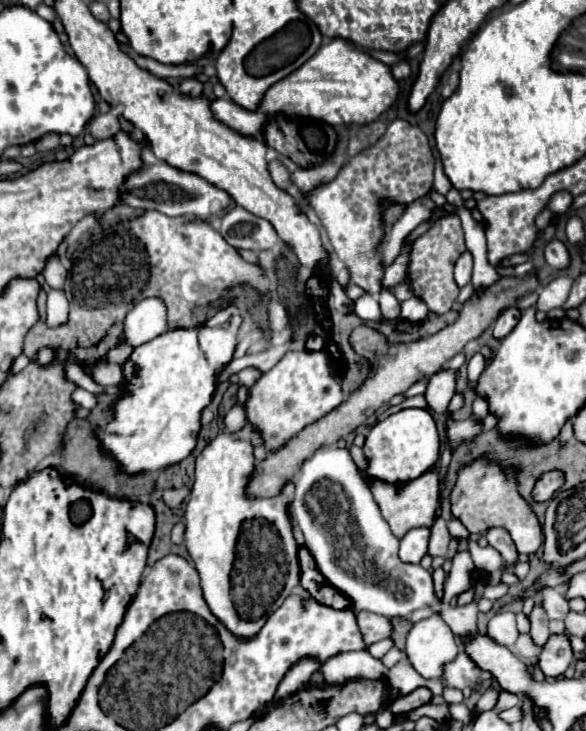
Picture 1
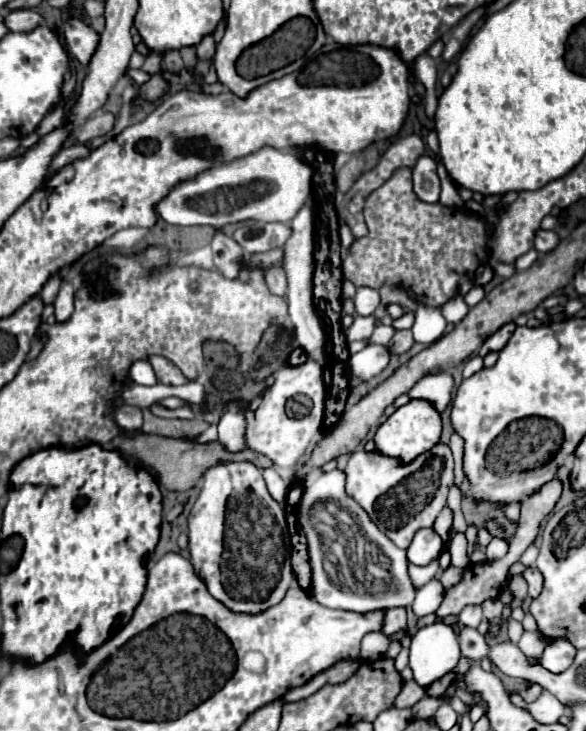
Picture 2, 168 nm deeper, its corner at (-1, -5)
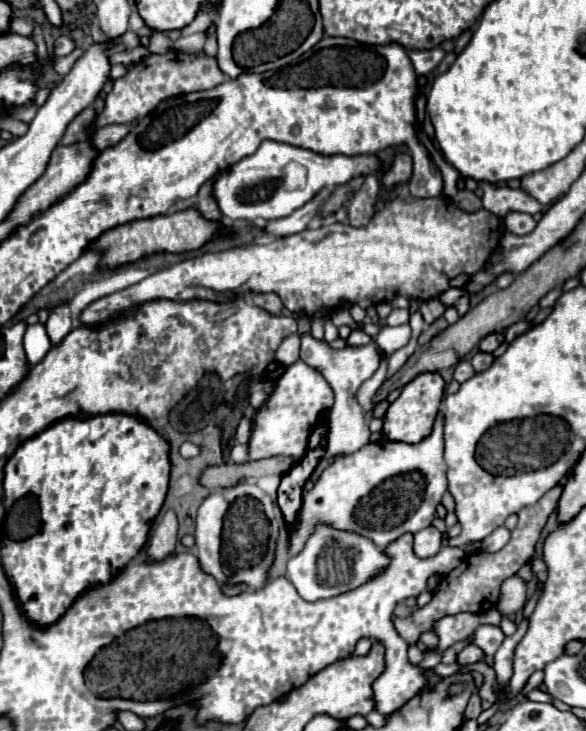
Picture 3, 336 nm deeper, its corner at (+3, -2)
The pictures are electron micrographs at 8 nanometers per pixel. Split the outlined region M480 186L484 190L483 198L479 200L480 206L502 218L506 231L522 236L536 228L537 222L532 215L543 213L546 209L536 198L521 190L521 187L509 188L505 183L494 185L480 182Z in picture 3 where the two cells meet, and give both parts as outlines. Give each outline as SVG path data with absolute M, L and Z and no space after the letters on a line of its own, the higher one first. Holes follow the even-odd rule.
M480 182L480 186L484 190L483 198L479 200L480 206L502 219L512 211L534 215L537 212L543 213L546 209L546 206L521 190L521 187L514 189L509 188L505 183L494 185L483 182Z
M515 211L508 212L503 222L505 222L506 231L520 236L530 234L537 225L532 215Z

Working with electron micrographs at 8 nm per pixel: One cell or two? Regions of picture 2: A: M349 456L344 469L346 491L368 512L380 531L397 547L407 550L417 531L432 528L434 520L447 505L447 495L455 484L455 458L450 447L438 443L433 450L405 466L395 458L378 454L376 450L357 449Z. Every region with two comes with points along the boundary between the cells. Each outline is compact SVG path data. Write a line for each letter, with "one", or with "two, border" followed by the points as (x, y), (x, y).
A: one

